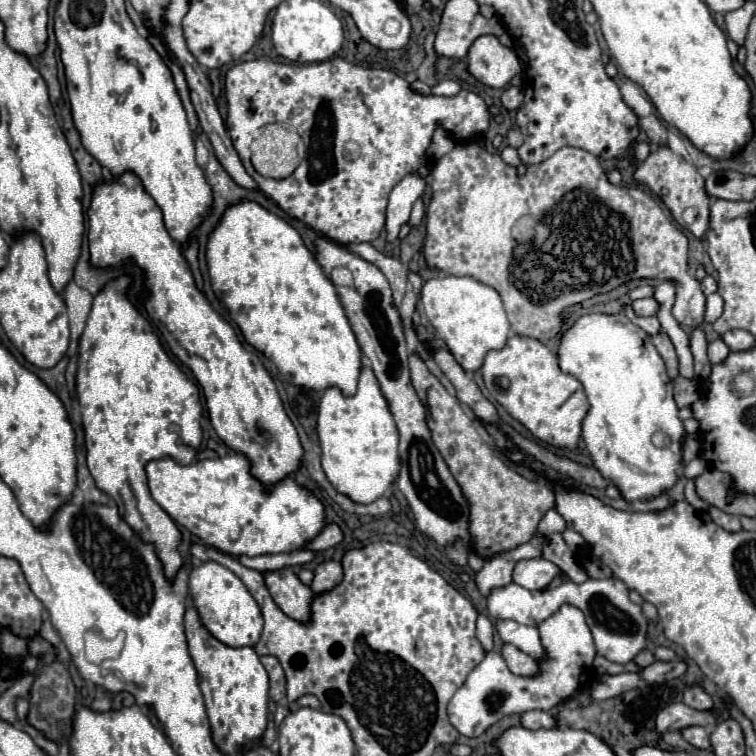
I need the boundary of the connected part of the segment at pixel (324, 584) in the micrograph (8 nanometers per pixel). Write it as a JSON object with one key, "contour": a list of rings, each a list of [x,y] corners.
{"contour":[[[325,561],[315,569],[315,579],[311,583],[311,589],[315,593],[325,593],[341,583],[343,577],[343,565],[339,561]]]}

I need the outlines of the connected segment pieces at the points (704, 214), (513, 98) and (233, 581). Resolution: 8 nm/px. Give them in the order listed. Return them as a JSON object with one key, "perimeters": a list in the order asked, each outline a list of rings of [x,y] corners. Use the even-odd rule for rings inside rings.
{"perimeters":[[[[659,147],[643,161],[643,165],[639,165],[639,169],[635,171],[635,179],[645,183],[665,203],[665,207],[671,211],[673,219],[679,225],[689,229],[697,239],[705,237],[705,233],[709,231],[709,195],[705,193],[705,179],[699,175],[699,171],[693,165],[689,165],[683,157],[675,155],[669,147]],[[687,207],[695,207],[699,211],[693,225],[685,225],[681,219],[681,213]]],[[[515,85],[507,87],[505,93],[503,93],[503,97],[501,97],[501,101],[503,101],[505,109],[519,109],[521,103],[523,103],[523,91],[521,91],[521,87],[515,87]]],[[[215,561],[197,563],[189,571],[189,591],[203,625],[221,643],[229,647],[243,647],[243,645],[253,647],[259,641],[259,635],[263,629],[261,611],[253,601],[251,593],[245,589],[243,581],[233,571],[225,569]]]]}

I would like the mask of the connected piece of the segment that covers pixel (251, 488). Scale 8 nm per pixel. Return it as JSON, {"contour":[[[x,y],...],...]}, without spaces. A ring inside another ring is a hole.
{"contour":[[[229,453],[219,459],[205,459],[191,465],[179,465],[173,459],[159,459],[151,461],[145,471],[149,477],[153,499],[169,513],[169,517],[177,525],[187,527],[193,535],[199,535],[205,545],[213,545],[223,553],[231,553],[237,557],[291,553],[297,549],[305,549],[307,543],[311,543],[325,527],[325,505],[313,495],[313,491],[299,485],[289,475],[277,481],[267,493],[267,487],[251,475],[251,461],[243,453]]]}

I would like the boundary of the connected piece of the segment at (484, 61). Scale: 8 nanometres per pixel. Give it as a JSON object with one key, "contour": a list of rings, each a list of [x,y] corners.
{"contour":[[[479,37],[469,49],[469,71],[489,87],[507,87],[521,71],[513,49],[499,43],[497,37]]]}

